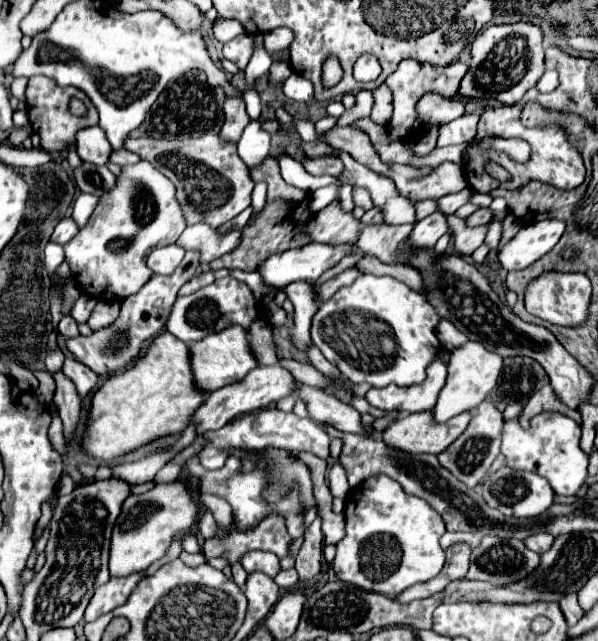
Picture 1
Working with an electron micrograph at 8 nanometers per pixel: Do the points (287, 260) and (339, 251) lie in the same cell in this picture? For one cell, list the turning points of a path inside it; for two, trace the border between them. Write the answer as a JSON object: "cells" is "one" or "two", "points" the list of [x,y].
{"cells":"one","points":[[330,262]]}

